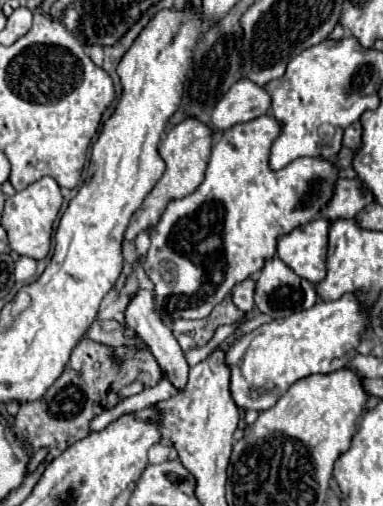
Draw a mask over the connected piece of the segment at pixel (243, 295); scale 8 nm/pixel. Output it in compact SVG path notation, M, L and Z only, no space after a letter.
M245 279L239 285L235 285L233 289L233 303L241 309L241 311L249 311L253 309L253 291L255 291L255 281L253 279Z

